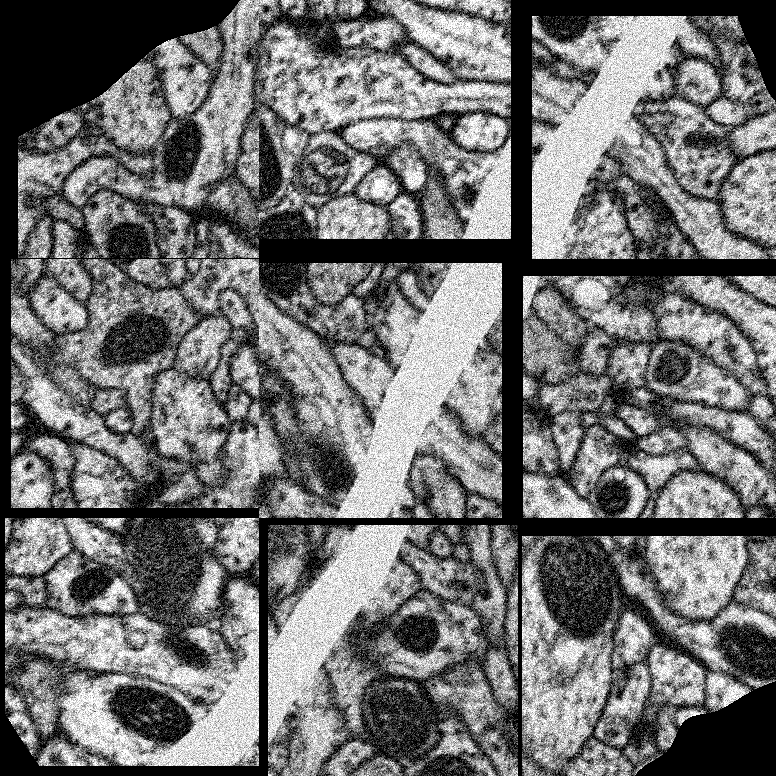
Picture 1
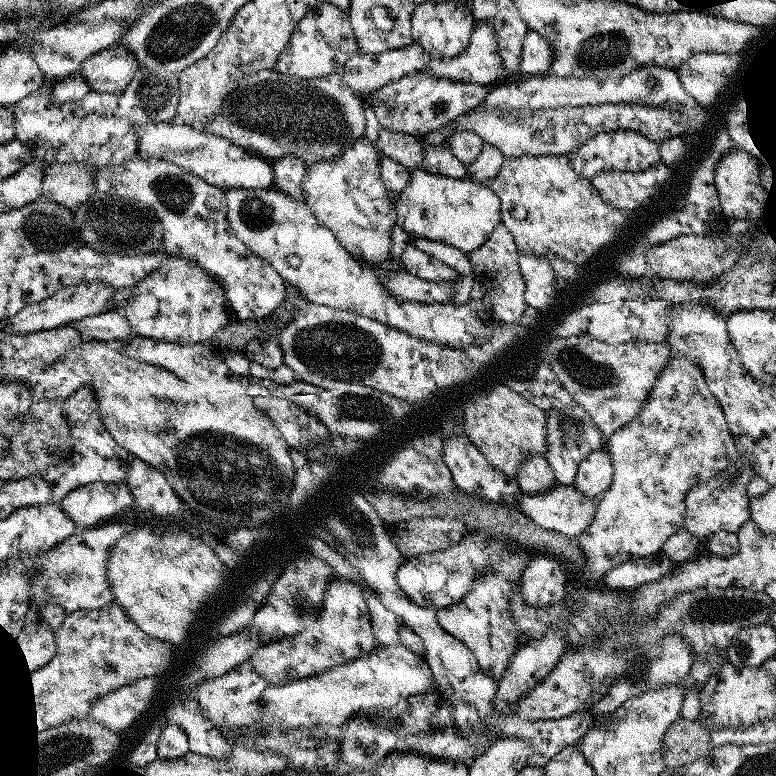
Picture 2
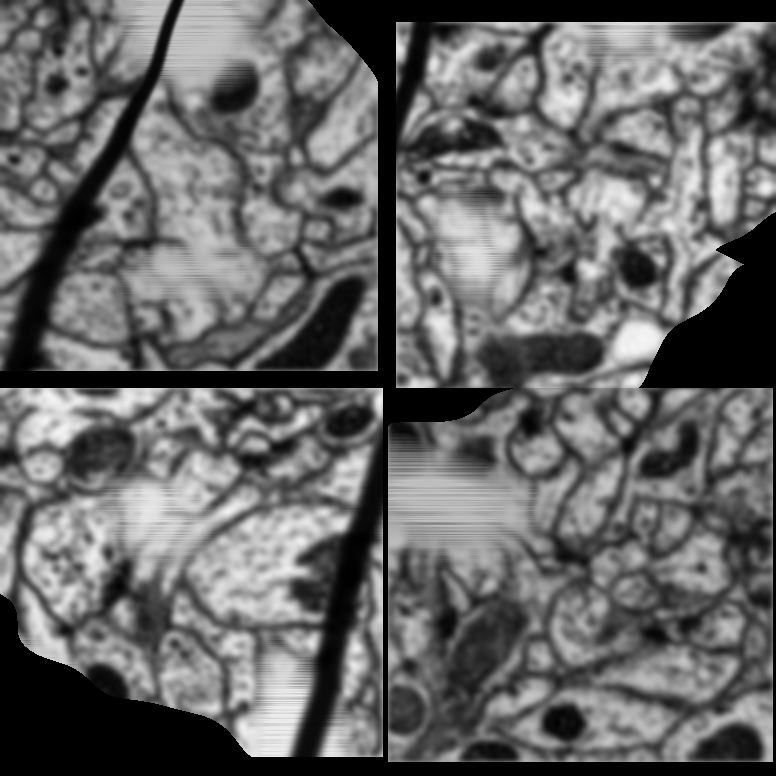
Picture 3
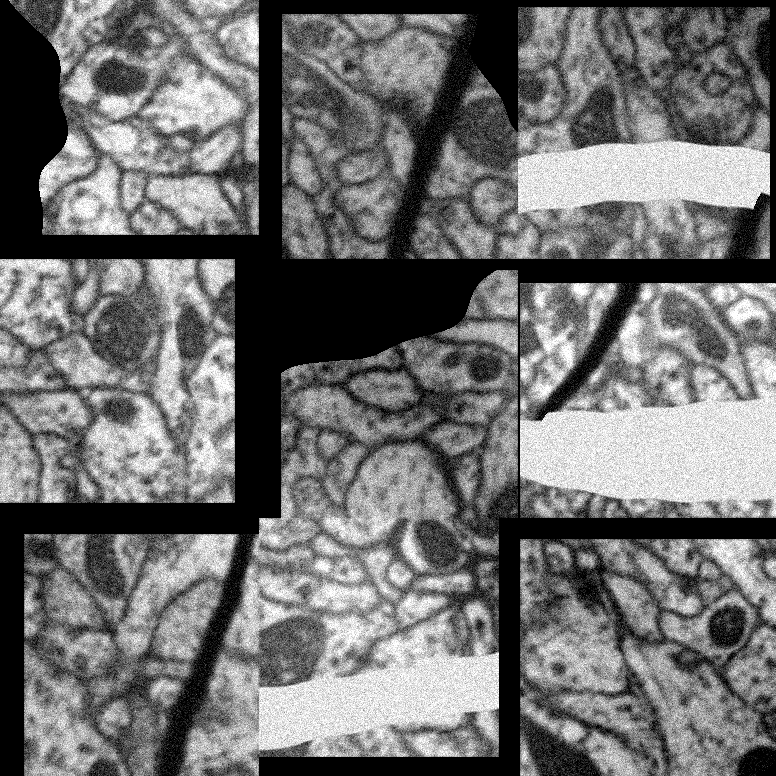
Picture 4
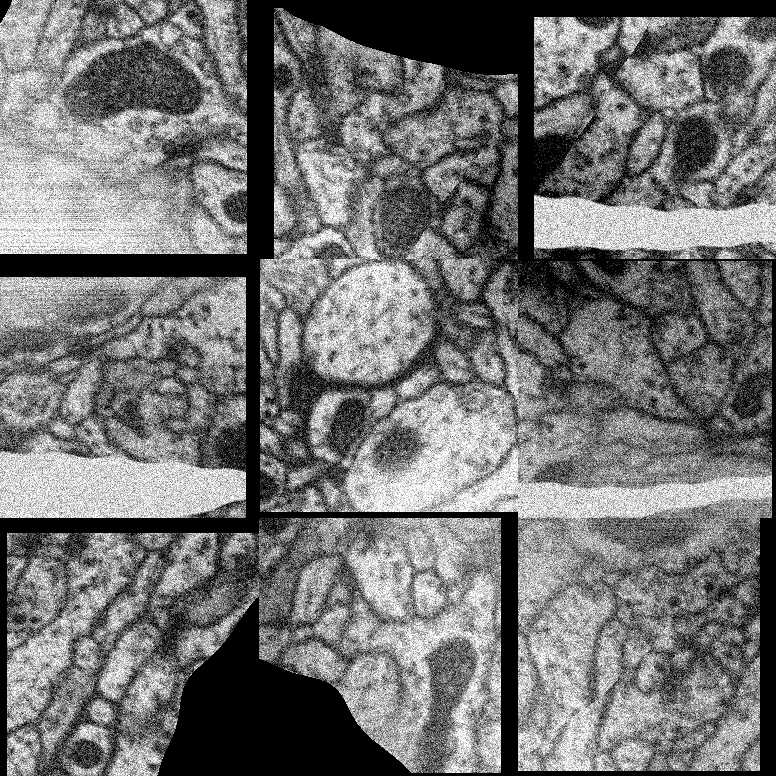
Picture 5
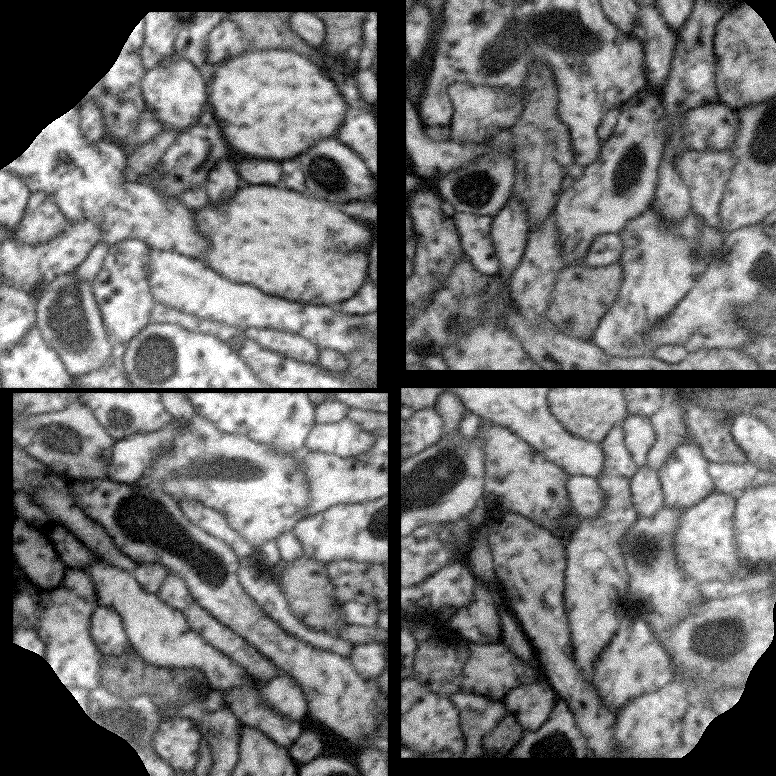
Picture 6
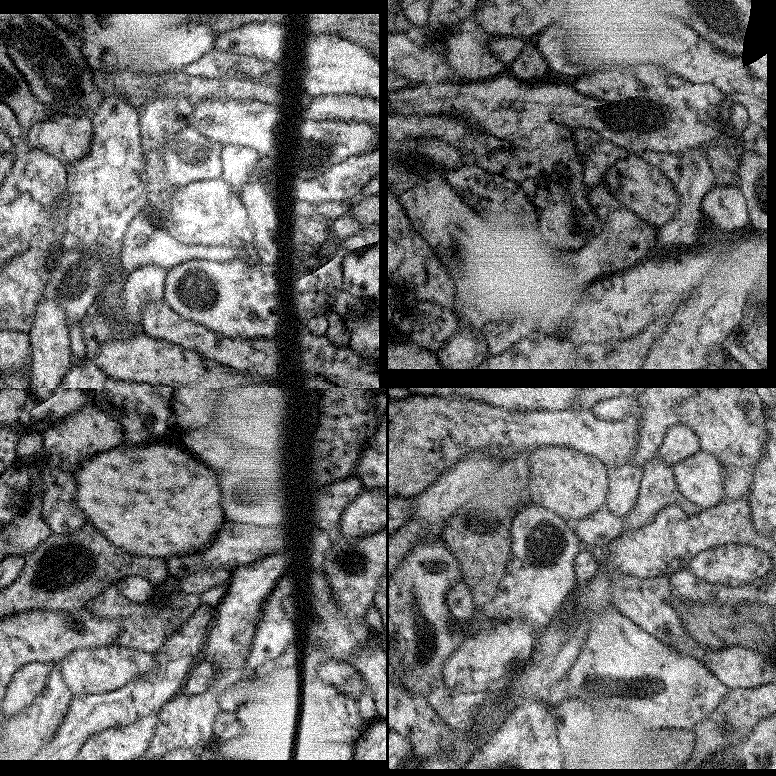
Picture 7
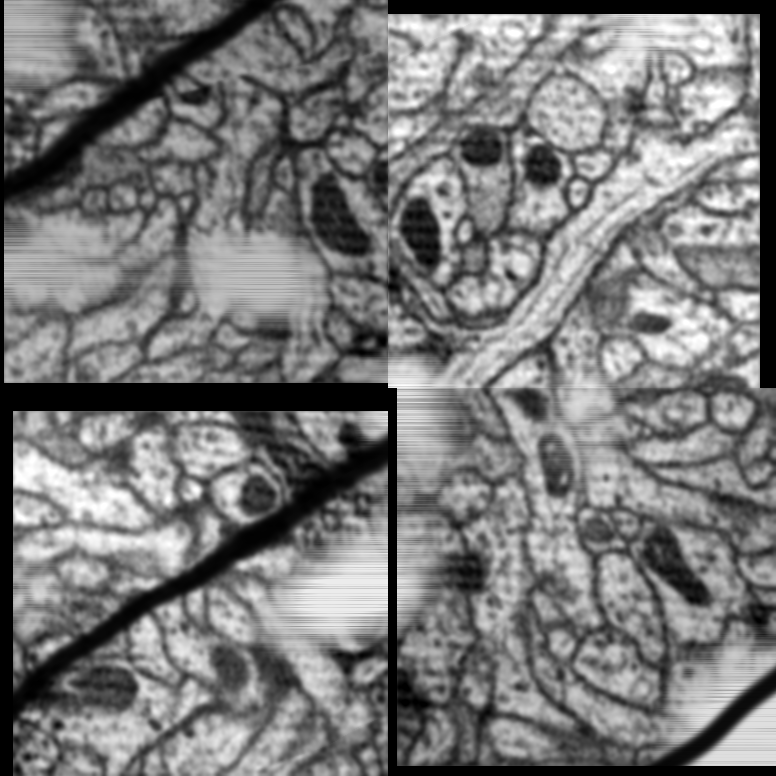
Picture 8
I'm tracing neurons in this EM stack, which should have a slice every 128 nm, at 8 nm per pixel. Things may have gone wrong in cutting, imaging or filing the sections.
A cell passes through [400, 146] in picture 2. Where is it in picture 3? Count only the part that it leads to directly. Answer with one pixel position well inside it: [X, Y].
[485, 646]

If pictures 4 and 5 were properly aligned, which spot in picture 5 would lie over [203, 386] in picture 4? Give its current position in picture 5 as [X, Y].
[648, 68]

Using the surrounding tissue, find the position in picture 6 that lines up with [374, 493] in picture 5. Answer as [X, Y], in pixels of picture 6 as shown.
[331, 253]

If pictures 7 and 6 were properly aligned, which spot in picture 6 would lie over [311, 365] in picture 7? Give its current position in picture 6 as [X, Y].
[324, 383]

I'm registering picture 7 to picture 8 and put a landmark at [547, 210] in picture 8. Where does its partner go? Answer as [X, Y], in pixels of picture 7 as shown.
[556, 580]

